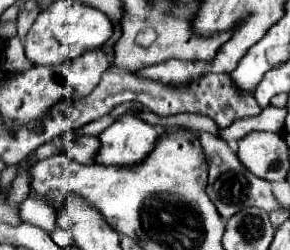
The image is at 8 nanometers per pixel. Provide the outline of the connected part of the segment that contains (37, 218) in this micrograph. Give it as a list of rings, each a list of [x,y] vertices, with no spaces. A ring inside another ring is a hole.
[[[29,194],[21,204],[21,220],[41,226],[45,232],[51,232],[55,228],[55,208],[47,200]]]

